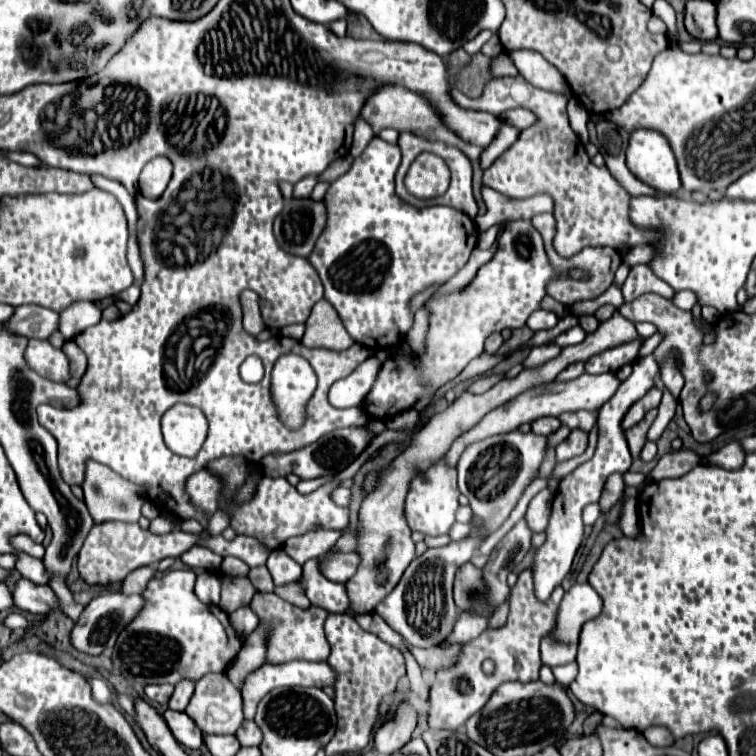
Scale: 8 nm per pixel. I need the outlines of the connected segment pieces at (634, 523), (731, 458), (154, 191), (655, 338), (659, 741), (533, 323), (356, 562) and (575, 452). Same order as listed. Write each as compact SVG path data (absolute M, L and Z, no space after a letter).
M627 498L623 504L621 516L617 523L623 534L630 538L634 538L640 529L637 504L636 498Z
M738 440L722 446L718 452L710 454L708 458L700 460L700 464L706 464L706 466L720 466L720 468L726 468L726 470L736 470L744 464L744 448Z
M168 158L150 160L140 174L140 194L146 198L160 198L172 176L172 164Z
M655 333L650 338L645 339L644 343L642 344L640 350L639 350L639 357L645 357L649 354L652 354L656 347L660 344L662 341L662 335Z
M646 728L642 734L654 746L670 746L674 742L672 734L666 728Z
M538 310L534 312L530 318L528 318L528 328L538 332L538 330L548 330L548 328L554 328L558 322L558 316L550 310Z
M348 554L348 556L332 556L328 564L324 564L324 576L332 582L348 582L354 574L356 568L360 566L360 556L358 554Z
M572 430L570 436L562 444L558 444L558 448L556 448L556 460L564 462L568 458L580 456L586 450L586 444L588 444L588 434L580 432L580 430Z

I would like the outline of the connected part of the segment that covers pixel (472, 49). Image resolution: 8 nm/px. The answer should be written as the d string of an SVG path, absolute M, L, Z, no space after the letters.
M484 30L484 32L480 32L474 40L470 40L464 48L466 48L468 54L478 54L478 52L482 50L482 46L484 46L490 38L492 38L492 32L490 32L490 30Z

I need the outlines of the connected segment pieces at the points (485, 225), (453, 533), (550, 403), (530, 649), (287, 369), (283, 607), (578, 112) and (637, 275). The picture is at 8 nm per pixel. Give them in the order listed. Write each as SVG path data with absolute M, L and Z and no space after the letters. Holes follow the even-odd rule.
M482 188L482 196L484 202L488 206L488 212L482 216L476 216L476 228L480 232L488 230L490 226L498 224L498 222L508 222L508 220L532 220L536 214L542 212L552 212L554 208L554 200L550 194L536 194L532 198L526 200L508 200L506 196L490 190L490 188Z
M456 522L456 524L452 526L452 530L450 530L450 538L452 538L452 540L462 540L462 538L466 538L470 532L472 532L472 522L470 522L470 524L460 524L460 522Z
M608 372L608 374L596 374L596 376L588 376L588 374L582 374L578 376L576 380L570 380L568 384L548 384L546 392L528 392L524 396L518 396L516 400L510 400L508 404L500 406L500 408L494 408L492 412L488 412L474 428L462 432L454 444L450 446L450 450L446 452L444 456L444 464L448 468L456 468L456 462L458 458L462 456L462 452L474 444L474 442L480 442L484 438L488 438L490 434L504 434L504 432L510 432L510 430L516 430L518 426L522 424L532 424L534 420L538 418L546 418L546 416L560 416L564 412L576 412L576 410L590 410L590 412L598 412L598 408L602 408L618 390L620 386L620 380L616 378L616 374Z
M524 570L518 576L516 586L510 590L510 614L508 622L498 630L486 630L462 650L462 658L454 668L438 670L436 682L430 688L430 716L428 724L432 730L456 730L470 716L474 716L490 700L492 692L508 680L532 682L538 678L540 670L540 638L544 632L550 632L556 626L558 606L562 602L564 590L556 588L548 602L538 602L532 596L532 572ZM492 658L496 662L496 674L486 676L482 672L482 662Z
M298 354L280 357L272 370L272 400L278 418L288 430L298 430L306 422L306 406L316 390L312 366Z
M256 592L250 602L250 608L260 616L260 620L264 620L264 616L276 616L276 620L280 620L280 624L276 624L276 632L272 632L272 644L268 644L268 662L280 664L282 660L326 660L328 658L330 646L322 630L324 620L328 616L326 610L314 608L314 606L310 610L300 610L290 602L278 598L274 592L270 594Z
M572 98L570 104L568 104L568 116L570 116L570 126L578 134L582 144L588 144L588 130L586 130L588 110L576 98Z
M634 266L634 270L630 270L630 278L624 282L624 300L632 302L646 292L656 292L664 298L674 296L674 290L664 280L660 280L650 266Z

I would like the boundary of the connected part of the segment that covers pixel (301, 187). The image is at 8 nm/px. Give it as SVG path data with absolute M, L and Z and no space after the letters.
M306 176L294 186L294 196L310 196L314 186L318 184L318 176Z

